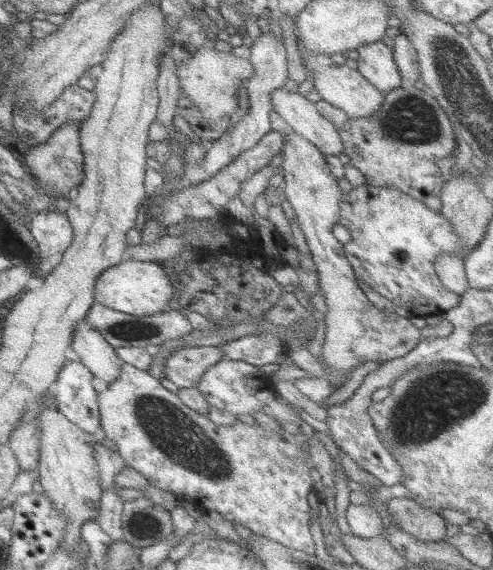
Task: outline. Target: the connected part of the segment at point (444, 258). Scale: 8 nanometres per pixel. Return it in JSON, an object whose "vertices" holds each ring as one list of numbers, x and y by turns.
{"vertices":[[441,253,435,257,433,268,446,291,460,296,467,288,467,277,463,270,463,259,453,253]]}

